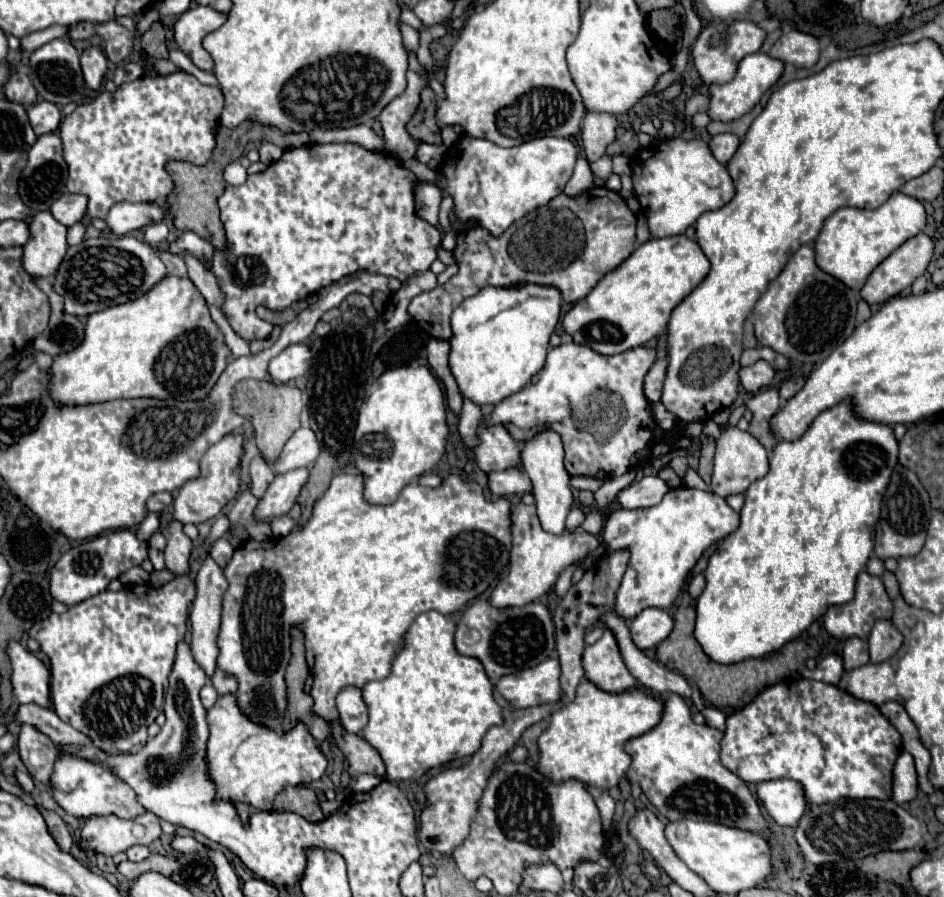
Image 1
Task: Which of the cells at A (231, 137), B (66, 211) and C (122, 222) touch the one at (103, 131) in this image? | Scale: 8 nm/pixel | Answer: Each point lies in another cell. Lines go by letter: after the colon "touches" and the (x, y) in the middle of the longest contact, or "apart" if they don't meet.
A: touches (189, 162)
B: touches (82, 195)
C: touches (132, 201)

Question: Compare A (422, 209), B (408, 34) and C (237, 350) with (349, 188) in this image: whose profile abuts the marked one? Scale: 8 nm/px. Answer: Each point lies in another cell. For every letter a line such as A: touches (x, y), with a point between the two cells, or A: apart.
A: touches (415, 211)
B: apart
C: touches (232, 327)

